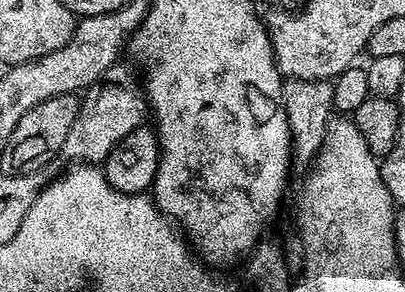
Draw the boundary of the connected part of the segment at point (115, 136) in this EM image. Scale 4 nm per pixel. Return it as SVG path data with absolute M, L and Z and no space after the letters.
M123 63L111 65L79 98L80 110L74 119L74 127L62 143L59 160L68 163L103 163L110 151L126 135L136 132L145 124L149 112L148 102L138 84L138 77L131 73Z

